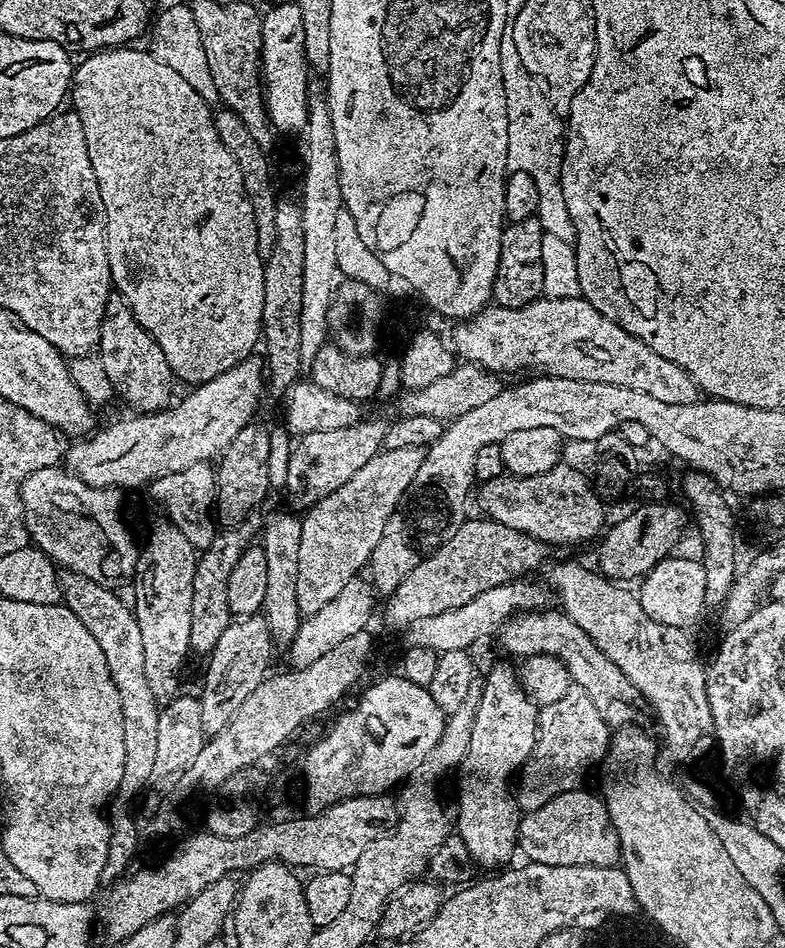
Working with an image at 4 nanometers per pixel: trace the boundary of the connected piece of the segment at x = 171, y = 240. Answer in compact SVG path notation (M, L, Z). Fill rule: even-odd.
M121 46L85 55L75 65L74 79L70 85L70 104L82 122L82 134L86 134L86 150L94 166L94 178L102 190L104 207L104 241L108 251L108 265L113 289L127 302L134 318L162 346L166 362L172 368L177 381L185 380L188 386L197 386L217 378L218 374L236 367L257 351L262 340L262 302L264 301L264 261L258 254L254 210L250 198L242 186L242 170L234 162L234 154L222 146L218 138L213 109L170 66L158 62L151 51L139 52L136 46Z

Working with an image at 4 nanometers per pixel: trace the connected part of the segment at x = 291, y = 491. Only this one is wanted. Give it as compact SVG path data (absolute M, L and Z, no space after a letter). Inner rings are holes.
M361 418L356 424L338 426L336 430L318 430L299 437L292 445L288 459L288 500L296 510L312 508L322 498L334 494L338 486L346 486L370 458L374 458L384 448L384 436L389 430L387 423L380 420Z

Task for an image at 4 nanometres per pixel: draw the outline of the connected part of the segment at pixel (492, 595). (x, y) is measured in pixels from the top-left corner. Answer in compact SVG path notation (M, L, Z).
M523 579L503 584L494 590L486 590L478 594L466 606L458 606L458 610L446 610L446 614L434 614L434 618L422 618L406 629L407 643L411 646L433 648L437 654L446 650L471 649L472 644L484 640L488 635L504 627L517 614L532 614L543 609L548 596L536 584L524 584Z

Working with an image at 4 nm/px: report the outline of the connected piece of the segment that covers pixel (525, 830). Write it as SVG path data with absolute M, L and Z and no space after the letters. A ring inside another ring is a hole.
M584 788L574 791L566 791L556 795L546 802L545 806L540 806L538 810L525 813L519 824L519 838L517 845L519 851L523 852L524 858L533 864L546 866L576 866L576 865L594 865L598 868L615 867L620 860L620 843L617 838L606 836L608 830L596 836L596 818L598 818L598 806L602 800L599 795L590 794Z

